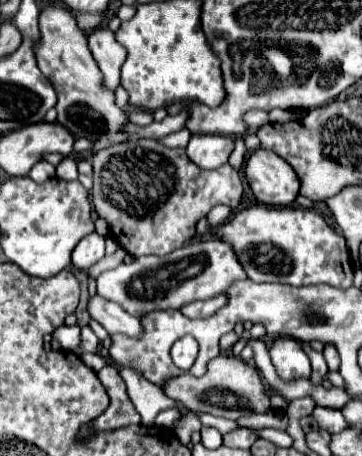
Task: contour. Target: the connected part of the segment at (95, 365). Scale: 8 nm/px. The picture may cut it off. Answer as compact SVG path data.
M85 353L81 359L88 367L96 372L101 370L103 367L108 366L108 362L96 353Z

